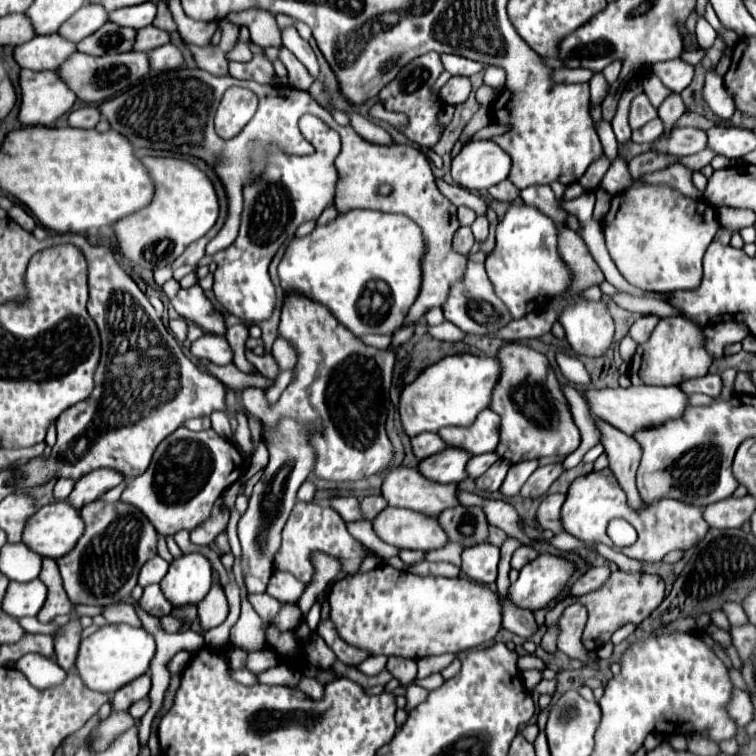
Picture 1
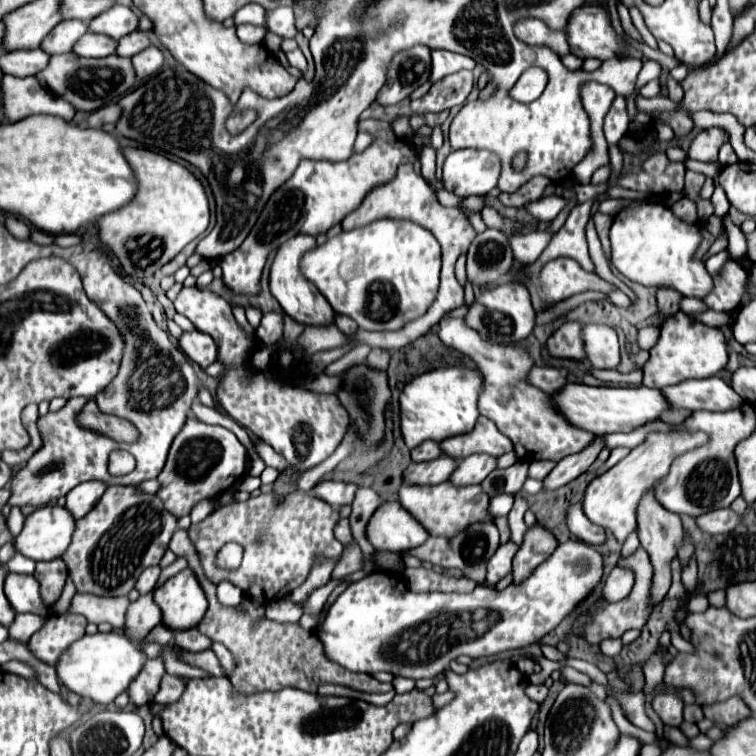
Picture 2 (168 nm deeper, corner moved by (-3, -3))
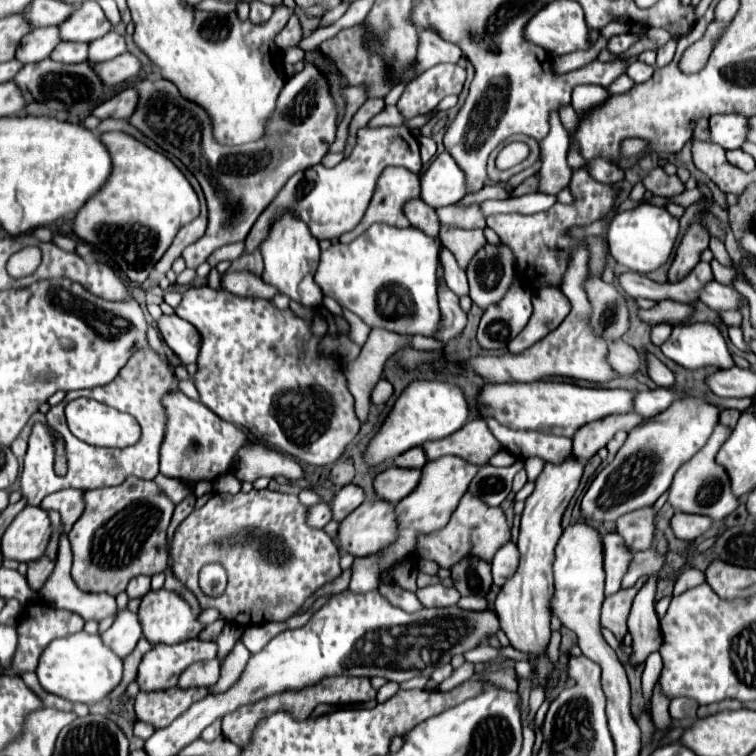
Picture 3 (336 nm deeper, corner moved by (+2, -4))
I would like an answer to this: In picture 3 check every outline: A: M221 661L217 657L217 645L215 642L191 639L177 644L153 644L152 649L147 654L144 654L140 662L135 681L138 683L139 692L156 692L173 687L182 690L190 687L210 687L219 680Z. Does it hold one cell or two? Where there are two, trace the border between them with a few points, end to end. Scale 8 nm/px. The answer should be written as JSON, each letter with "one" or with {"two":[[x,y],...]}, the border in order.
{"A":{"two":[[216,657],[191,663],[177,677],[175,686]]}}

